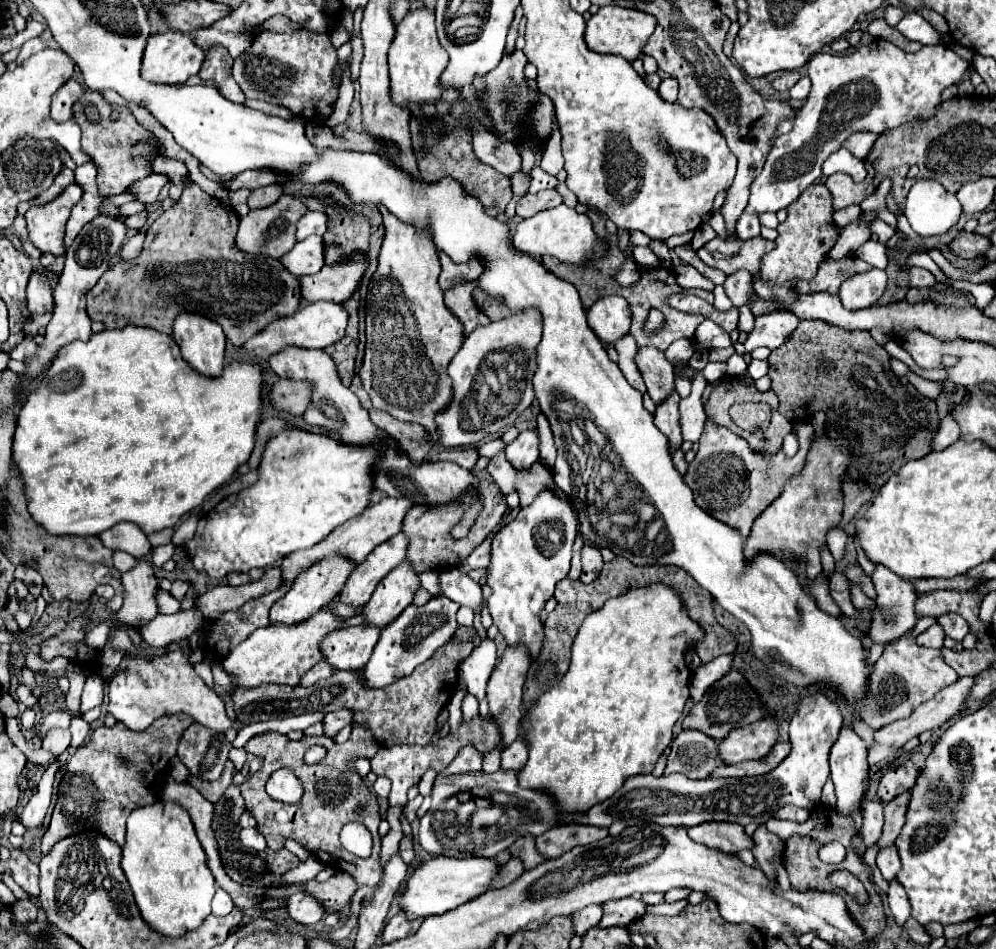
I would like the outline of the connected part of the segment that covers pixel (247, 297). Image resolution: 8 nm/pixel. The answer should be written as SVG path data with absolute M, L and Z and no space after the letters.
M187 184L181 198L173 208L163 212L147 230L141 254L135 260L123 260L117 256L115 264L99 278L99 282L87 294L87 314L91 320L103 322L105 328L123 328L125 324L151 326L163 334L173 332L173 320L181 312L201 314L217 322L227 342L239 348L253 334L261 332L277 318L295 314L301 304L299 284L279 260L255 258L235 248L235 234L239 226L237 212L221 200L209 196L199 186Z

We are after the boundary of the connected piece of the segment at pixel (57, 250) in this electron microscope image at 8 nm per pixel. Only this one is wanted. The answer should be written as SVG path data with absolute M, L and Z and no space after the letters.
M71 184L53 202L27 210L25 220L29 228L29 240L41 252L51 252L53 256L65 254L65 224L71 208L81 200L81 196L83 190L77 184Z

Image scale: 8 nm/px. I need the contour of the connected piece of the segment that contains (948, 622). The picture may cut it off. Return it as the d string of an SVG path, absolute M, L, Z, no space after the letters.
M953 612L939 616L939 618L937 618L937 624L943 628L943 632L945 632L949 638L953 638L953 640L957 640L957 642L961 642L963 636L969 632L967 620L961 618L959 614L953 614Z

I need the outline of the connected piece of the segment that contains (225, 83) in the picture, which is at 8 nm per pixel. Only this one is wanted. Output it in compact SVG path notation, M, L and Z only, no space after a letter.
M211 46L205 52L205 62L199 70L199 78L215 82L225 98L243 104L245 96L231 76L231 66L233 66L233 58L229 50L225 50L225 46Z

